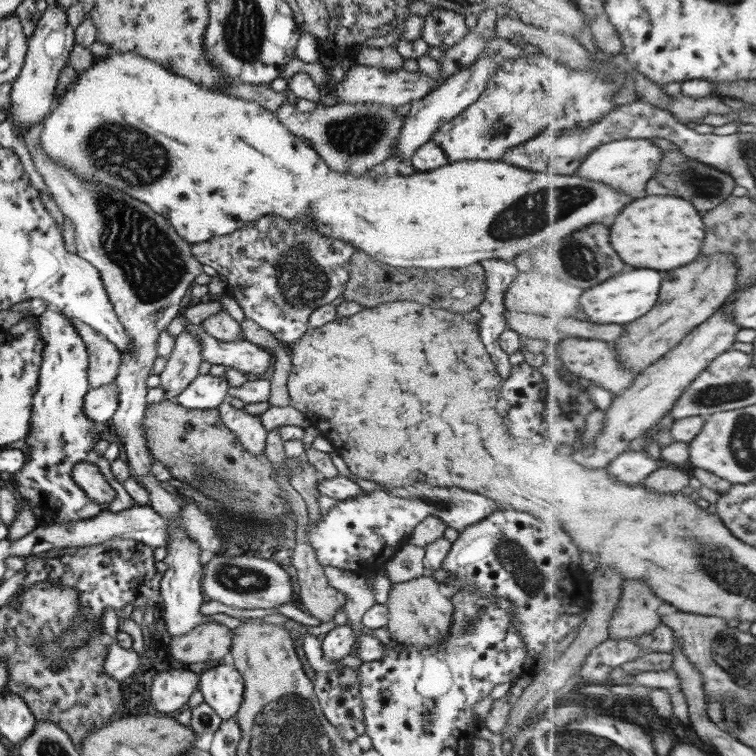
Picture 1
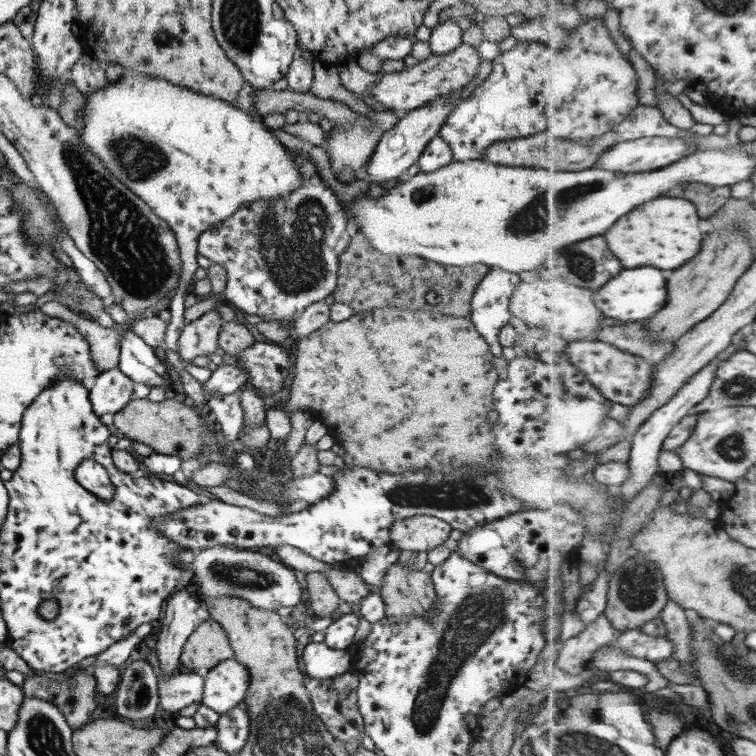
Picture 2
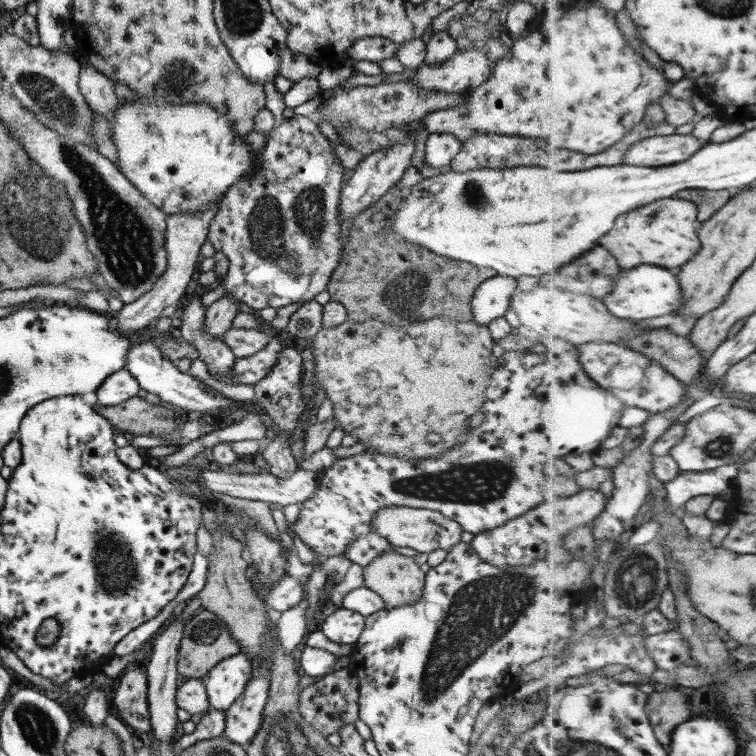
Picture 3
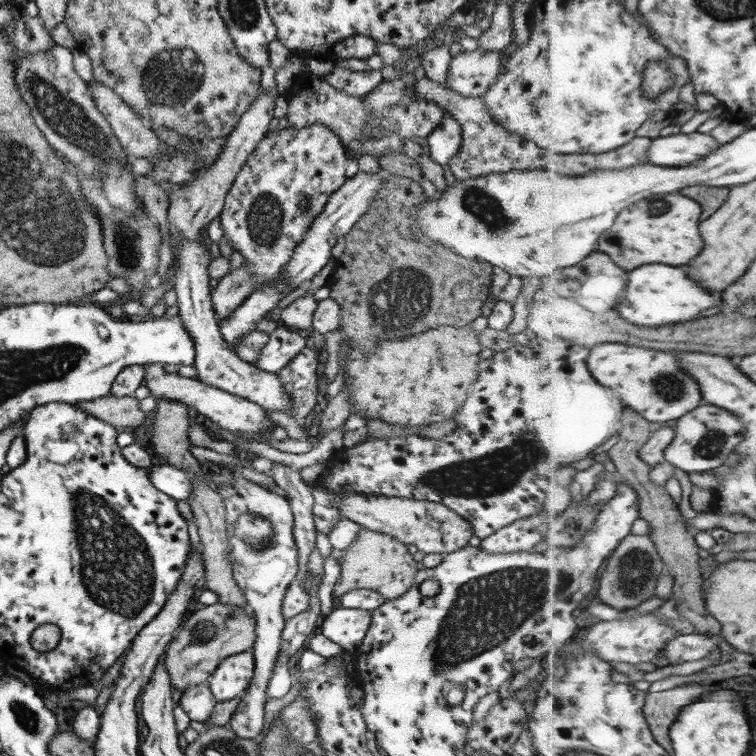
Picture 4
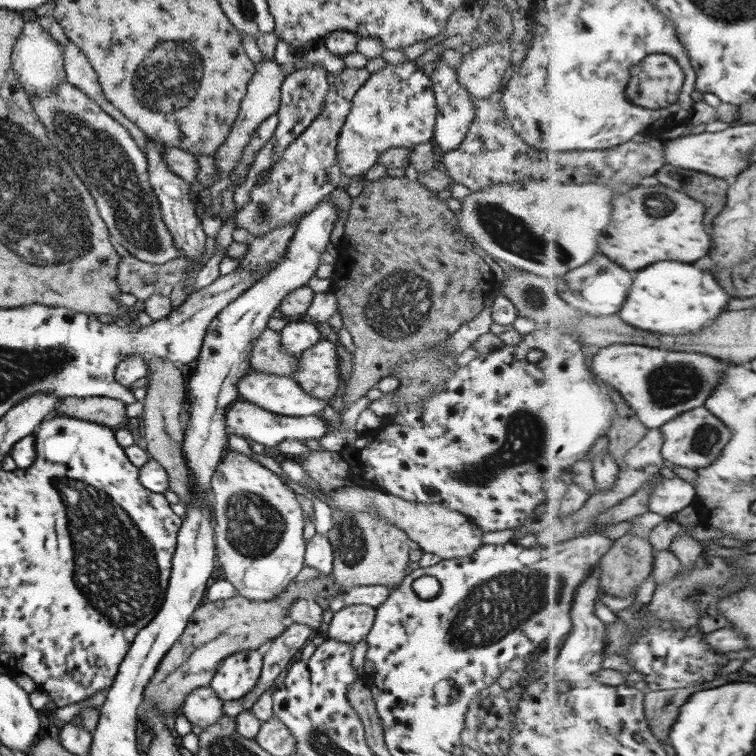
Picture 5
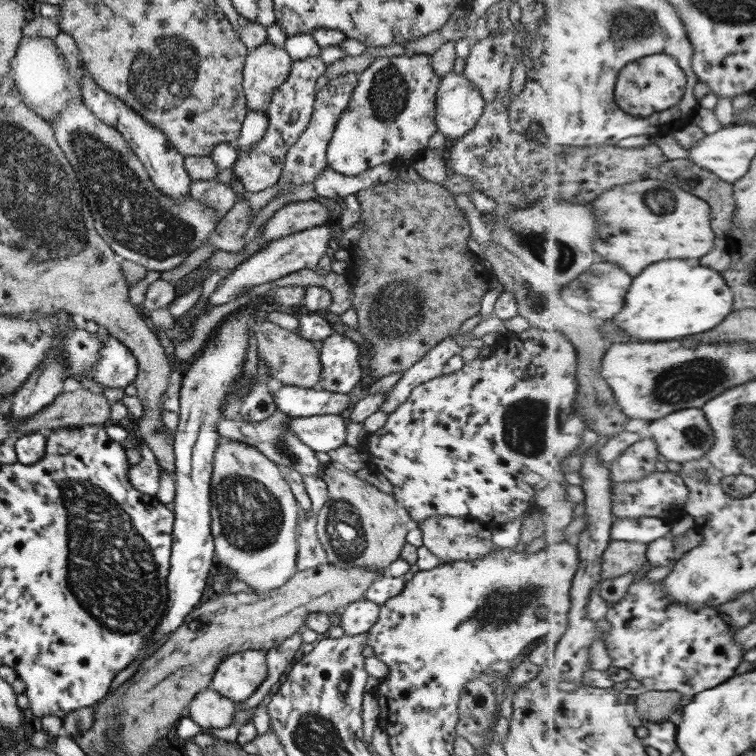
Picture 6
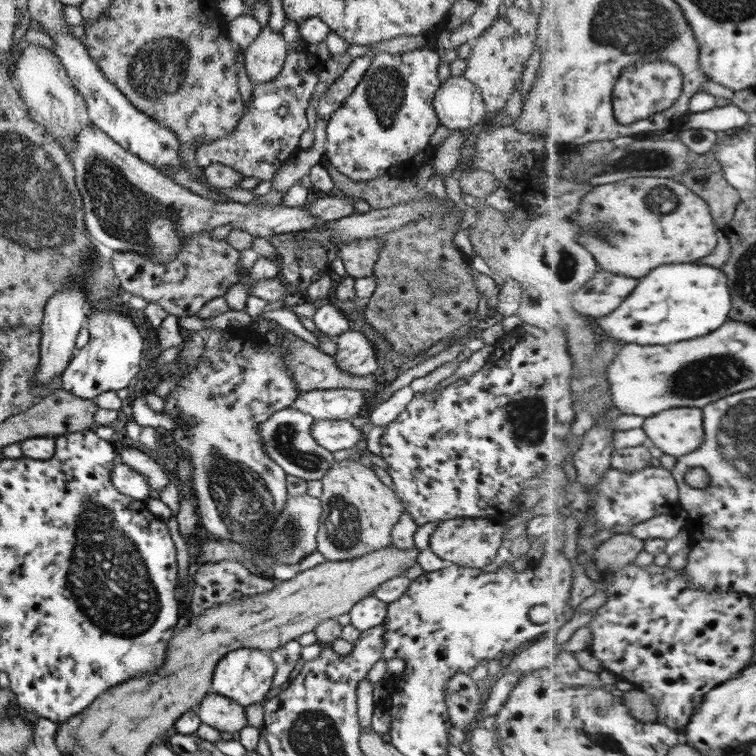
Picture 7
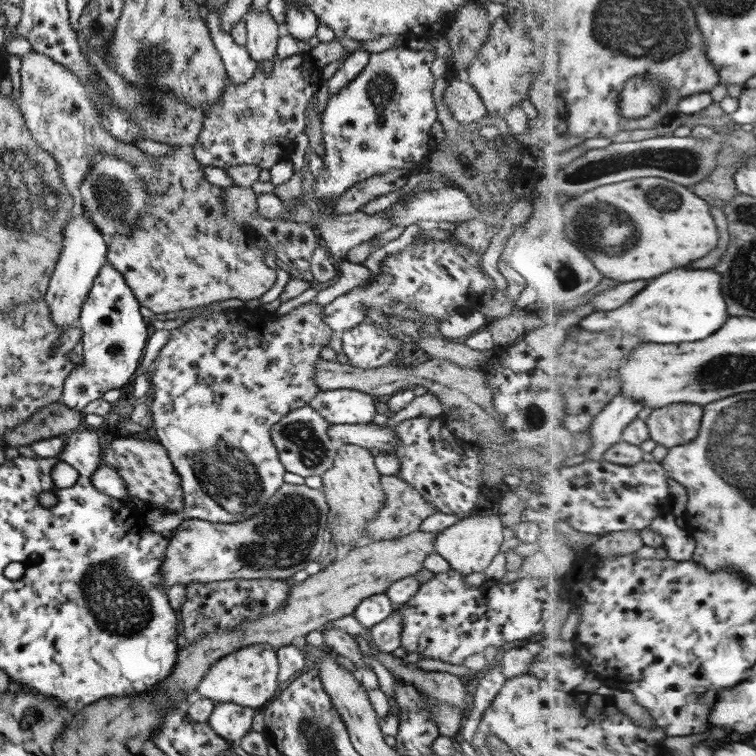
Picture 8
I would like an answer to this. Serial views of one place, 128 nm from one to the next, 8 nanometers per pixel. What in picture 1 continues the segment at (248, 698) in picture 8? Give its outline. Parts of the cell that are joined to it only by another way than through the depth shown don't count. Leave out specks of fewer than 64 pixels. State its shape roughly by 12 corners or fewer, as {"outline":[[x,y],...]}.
{"outline":[[221,661],[199,675],[203,702],[221,720],[243,700],[243,679]]}

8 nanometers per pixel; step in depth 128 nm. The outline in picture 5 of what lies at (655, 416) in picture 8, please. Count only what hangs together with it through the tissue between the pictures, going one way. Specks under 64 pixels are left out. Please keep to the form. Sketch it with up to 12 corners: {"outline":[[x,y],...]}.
{"outline":[[705,405],[660,428],[664,460],[702,469],[733,434]]}

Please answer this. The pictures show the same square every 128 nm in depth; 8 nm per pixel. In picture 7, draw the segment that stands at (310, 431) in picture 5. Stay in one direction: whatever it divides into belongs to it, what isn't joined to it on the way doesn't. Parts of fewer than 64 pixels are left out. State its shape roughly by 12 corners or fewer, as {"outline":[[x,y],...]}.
{"outline":[[315,420],[315,444],[331,453],[353,448],[362,434],[347,420]]}

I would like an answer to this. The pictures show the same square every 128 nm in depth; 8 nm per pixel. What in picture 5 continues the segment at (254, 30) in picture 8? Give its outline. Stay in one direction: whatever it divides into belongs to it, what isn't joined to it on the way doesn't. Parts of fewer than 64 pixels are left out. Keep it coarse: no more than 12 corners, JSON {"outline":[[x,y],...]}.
{"outline":[[254,64],[237,117],[212,154],[227,179],[258,124],[278,110],[283,69]]}

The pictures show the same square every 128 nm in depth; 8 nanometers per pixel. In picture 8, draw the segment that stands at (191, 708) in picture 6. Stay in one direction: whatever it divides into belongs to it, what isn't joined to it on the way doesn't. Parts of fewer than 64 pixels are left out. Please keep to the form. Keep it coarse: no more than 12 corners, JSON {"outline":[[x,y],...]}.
{"outline":[[215,702],[206,723],[222,739],[238,742],[256,710]]}

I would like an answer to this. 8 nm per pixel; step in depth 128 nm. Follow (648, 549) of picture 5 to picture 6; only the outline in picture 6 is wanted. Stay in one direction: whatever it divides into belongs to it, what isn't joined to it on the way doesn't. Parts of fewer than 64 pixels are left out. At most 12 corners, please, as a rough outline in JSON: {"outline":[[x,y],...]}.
{"outline":[[612,540],[602,556],[602,578],[639,570],[648,544]]}

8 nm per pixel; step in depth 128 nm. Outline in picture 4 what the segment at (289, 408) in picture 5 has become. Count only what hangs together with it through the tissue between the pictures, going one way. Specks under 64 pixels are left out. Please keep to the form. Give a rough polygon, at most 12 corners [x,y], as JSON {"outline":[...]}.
{"outline":[[181,239],[172,289],[197,380],[285,413],[277,374],[239,360],[210,301],[211,254]]}

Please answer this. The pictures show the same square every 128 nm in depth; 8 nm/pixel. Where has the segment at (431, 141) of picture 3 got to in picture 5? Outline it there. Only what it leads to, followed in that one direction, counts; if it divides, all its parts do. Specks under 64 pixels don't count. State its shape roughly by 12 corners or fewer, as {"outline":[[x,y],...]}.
{"outline":[[453,67],[431,74],[437,154],[458,147],[473,119],[474,98]]}

